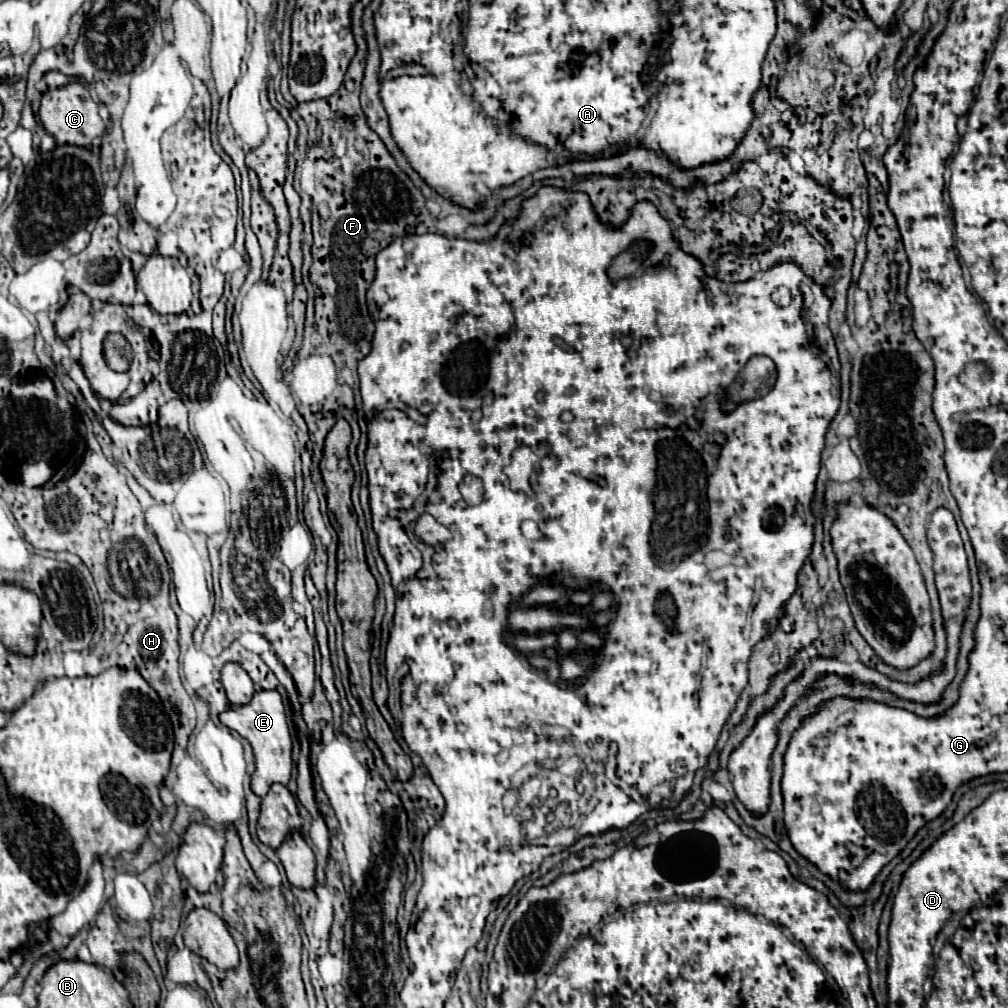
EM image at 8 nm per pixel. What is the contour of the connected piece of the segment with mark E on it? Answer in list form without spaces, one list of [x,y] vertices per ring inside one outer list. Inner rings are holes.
[[[257,691],[249,705],[241,707],[229,707],[219,715],[221,723],[229,729],[235,729],[239,735],[243,735],[255,753],[255,773],[251,777],[251,789],[259,797],[265,797],[269,793],[269,787],[273,783],[287,785],[291,779],[293,759],[291,759],[291,735],[287,729],[285,709],[281,695],[275,691]]]

